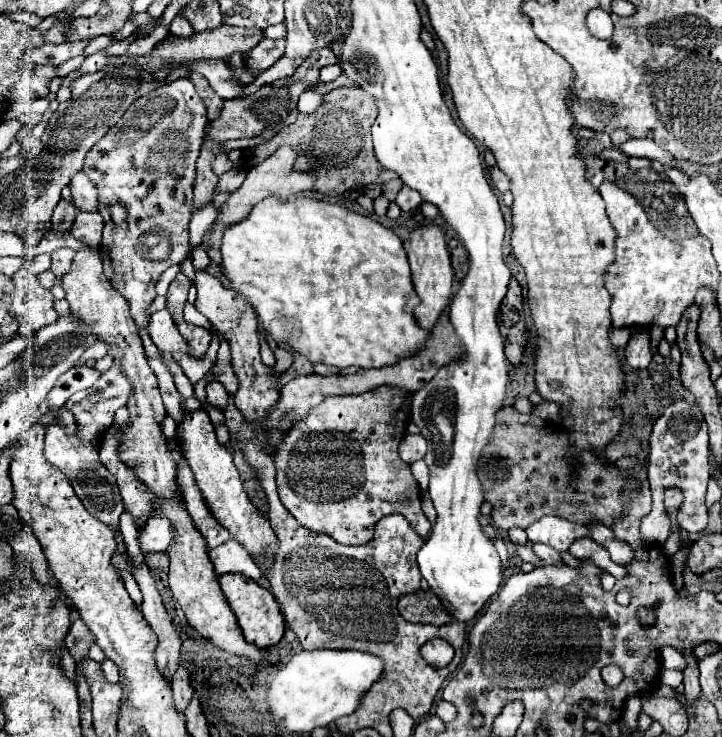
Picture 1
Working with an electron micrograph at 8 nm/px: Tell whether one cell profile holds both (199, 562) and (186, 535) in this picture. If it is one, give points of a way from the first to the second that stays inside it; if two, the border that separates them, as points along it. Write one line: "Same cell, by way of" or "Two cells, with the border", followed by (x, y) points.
Same cell, by way of (189, 555)

